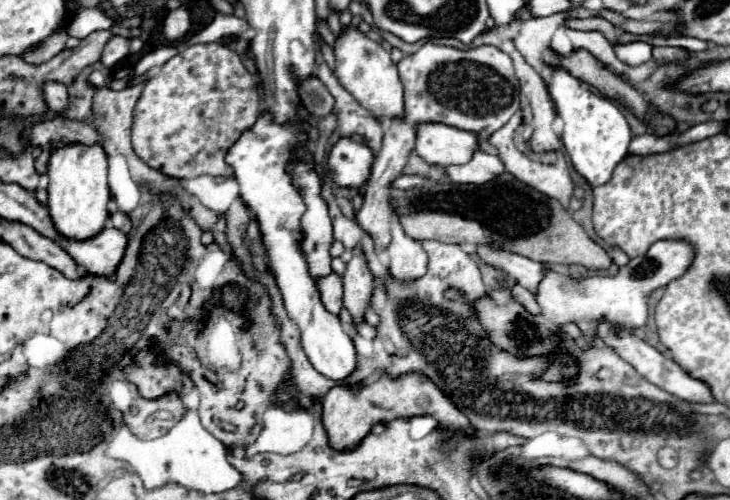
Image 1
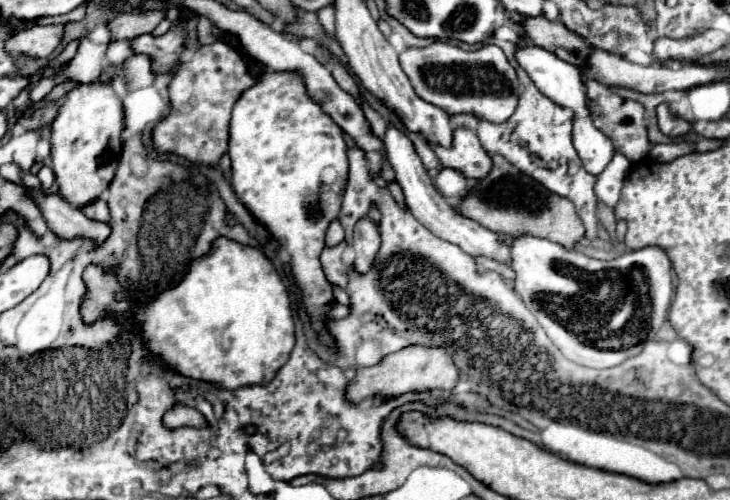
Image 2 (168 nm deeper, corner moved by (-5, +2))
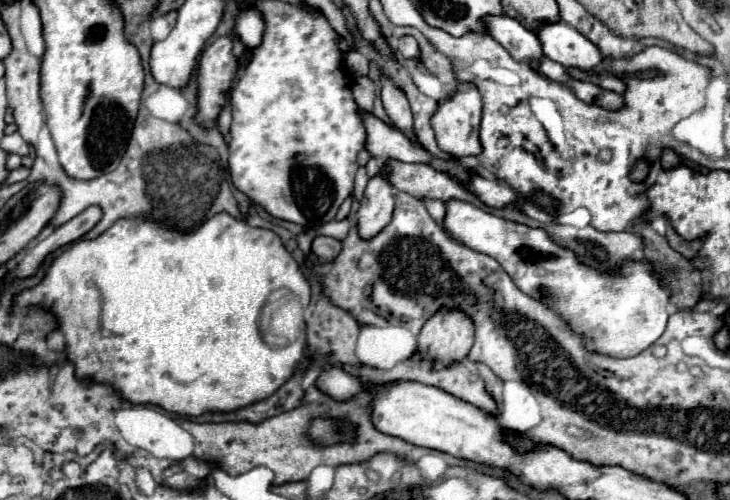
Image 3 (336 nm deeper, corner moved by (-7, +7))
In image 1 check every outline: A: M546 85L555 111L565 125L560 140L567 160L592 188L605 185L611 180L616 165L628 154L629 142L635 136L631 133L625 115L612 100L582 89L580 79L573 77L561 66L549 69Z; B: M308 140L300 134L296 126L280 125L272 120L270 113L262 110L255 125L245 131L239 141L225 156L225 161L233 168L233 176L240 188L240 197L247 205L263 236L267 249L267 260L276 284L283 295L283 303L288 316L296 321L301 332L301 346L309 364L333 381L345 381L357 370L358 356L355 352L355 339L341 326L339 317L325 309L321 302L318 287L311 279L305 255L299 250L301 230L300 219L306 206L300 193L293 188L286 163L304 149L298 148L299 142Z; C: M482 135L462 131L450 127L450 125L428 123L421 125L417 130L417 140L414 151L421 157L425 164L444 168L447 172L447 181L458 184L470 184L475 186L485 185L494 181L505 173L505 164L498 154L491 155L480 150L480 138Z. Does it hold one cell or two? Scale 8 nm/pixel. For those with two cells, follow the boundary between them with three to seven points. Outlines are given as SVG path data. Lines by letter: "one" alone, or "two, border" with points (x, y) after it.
A: one
B: one
C: two, border (480, 150), (465, 164), (452, 164), (444, 168)

